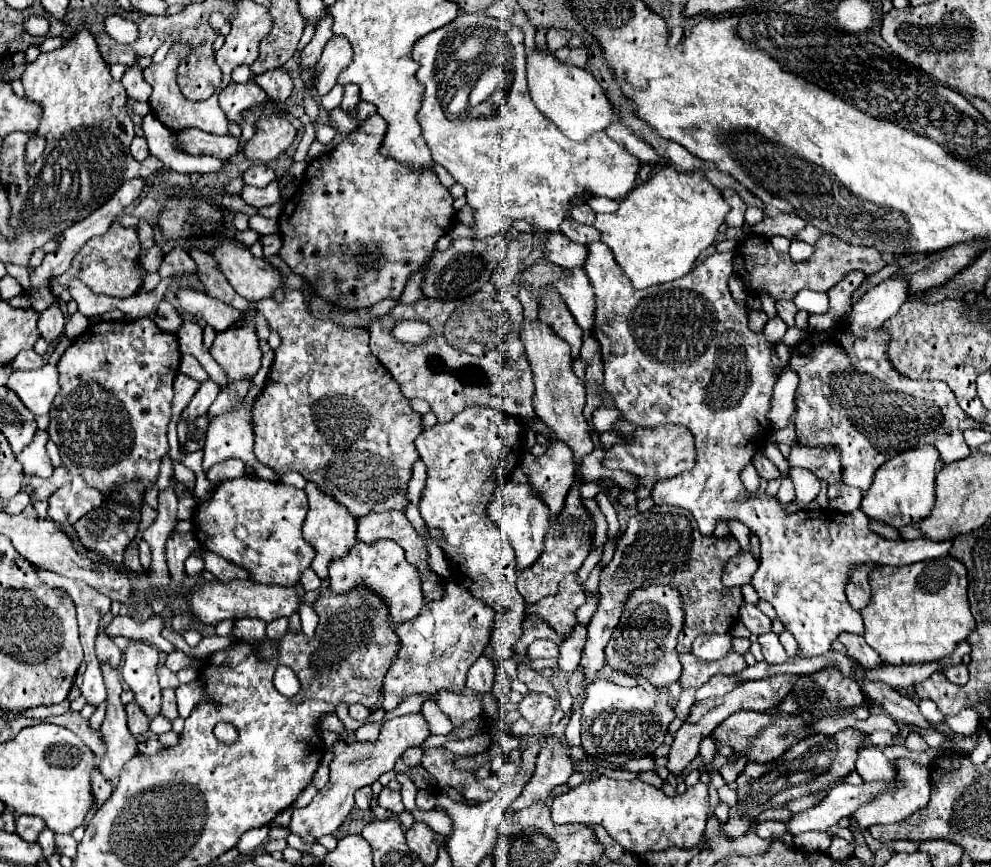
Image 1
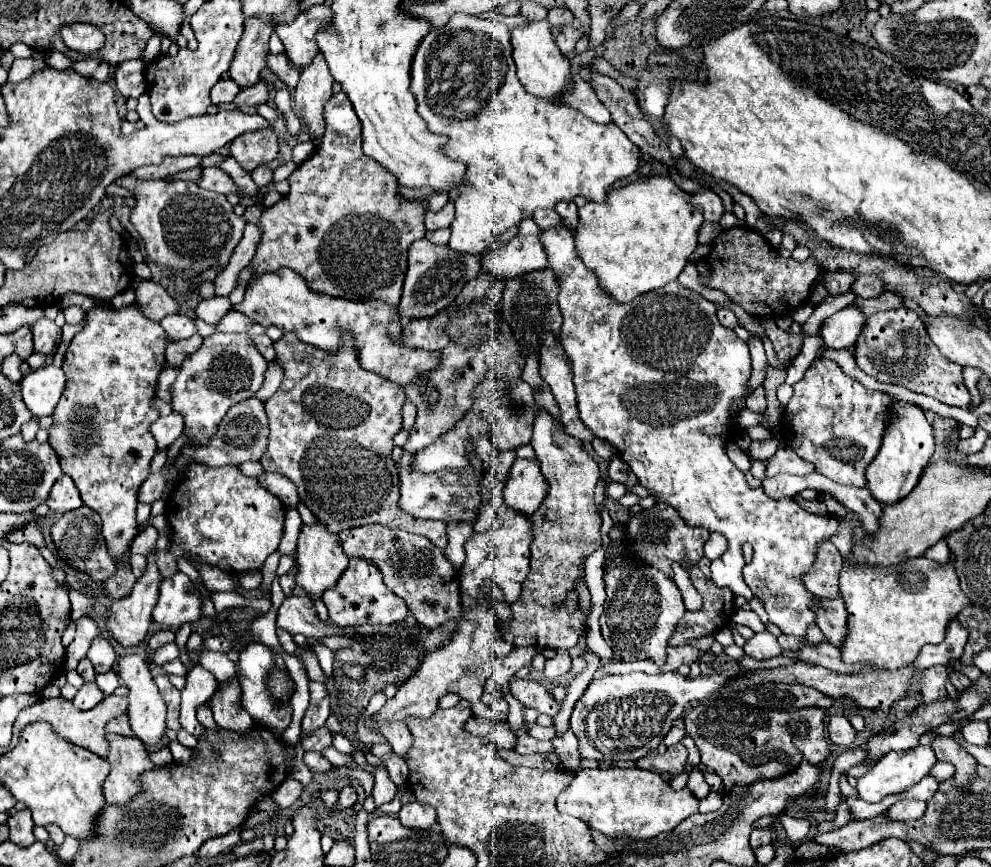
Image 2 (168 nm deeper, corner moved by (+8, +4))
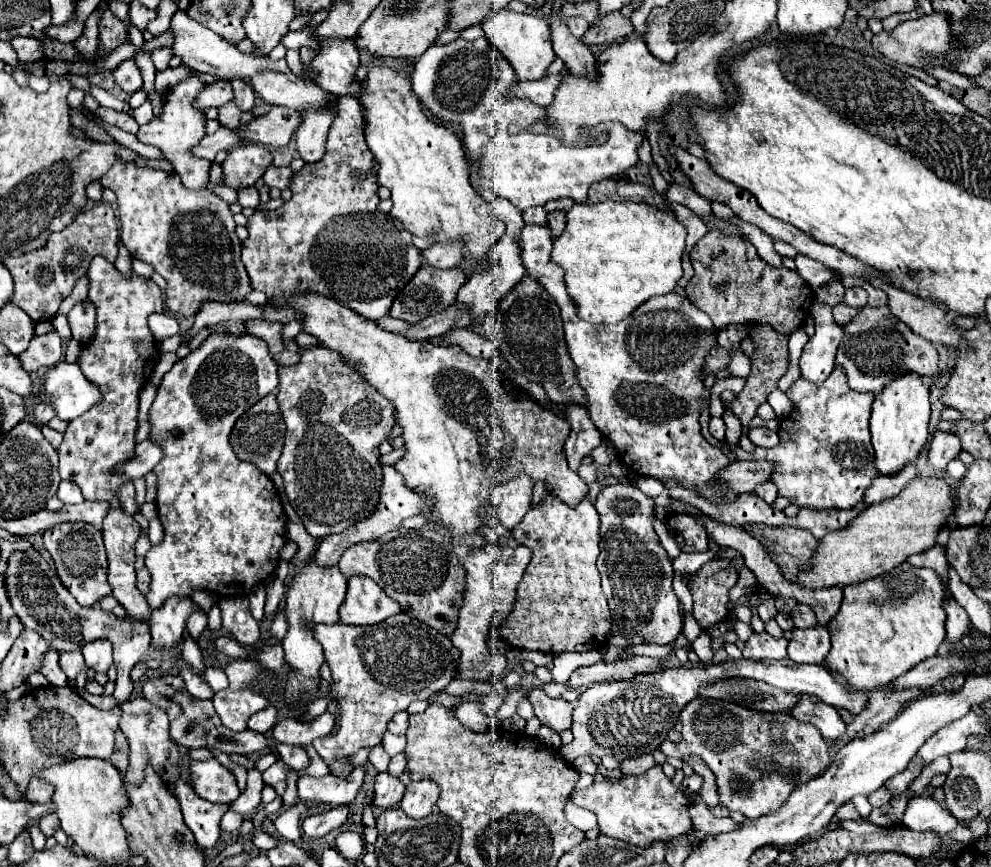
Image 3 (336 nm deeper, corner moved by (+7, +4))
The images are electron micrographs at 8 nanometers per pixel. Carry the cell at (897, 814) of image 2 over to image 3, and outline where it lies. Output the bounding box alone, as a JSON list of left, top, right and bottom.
[903,796,973,846]

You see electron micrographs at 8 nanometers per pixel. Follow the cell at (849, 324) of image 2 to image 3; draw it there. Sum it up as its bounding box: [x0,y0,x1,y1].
[799,304,841,382]

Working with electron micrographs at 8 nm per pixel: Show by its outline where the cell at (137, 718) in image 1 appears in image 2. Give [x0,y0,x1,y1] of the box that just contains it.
[106,712,134,736]

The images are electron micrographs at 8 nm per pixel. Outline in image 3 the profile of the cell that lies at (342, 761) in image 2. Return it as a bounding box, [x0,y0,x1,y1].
[375,772,405,808]

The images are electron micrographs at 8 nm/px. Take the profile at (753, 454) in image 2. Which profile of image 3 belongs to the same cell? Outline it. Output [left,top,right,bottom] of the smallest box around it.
[747,428,779,448]

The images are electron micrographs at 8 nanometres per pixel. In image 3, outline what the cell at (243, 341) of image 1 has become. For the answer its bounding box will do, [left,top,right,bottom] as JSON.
[145,336,287,610]

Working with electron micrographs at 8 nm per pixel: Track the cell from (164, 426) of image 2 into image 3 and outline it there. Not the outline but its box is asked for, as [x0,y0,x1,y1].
[113,440,163,480]

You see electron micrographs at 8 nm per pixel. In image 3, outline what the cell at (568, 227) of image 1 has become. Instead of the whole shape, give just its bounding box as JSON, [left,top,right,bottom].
[527,206,547,224]

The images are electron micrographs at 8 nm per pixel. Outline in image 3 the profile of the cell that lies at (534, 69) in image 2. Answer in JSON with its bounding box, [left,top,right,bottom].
[483,8,555,80]

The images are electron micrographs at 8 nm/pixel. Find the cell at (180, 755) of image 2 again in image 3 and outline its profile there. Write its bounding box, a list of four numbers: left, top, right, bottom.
[191,760,239,802]

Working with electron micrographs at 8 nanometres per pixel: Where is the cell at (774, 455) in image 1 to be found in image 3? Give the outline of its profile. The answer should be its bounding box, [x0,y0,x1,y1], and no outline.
[751,482,777,504]

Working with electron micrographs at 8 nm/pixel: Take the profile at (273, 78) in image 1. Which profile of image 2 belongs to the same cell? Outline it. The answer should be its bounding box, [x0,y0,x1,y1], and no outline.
[236,80,268,114]

